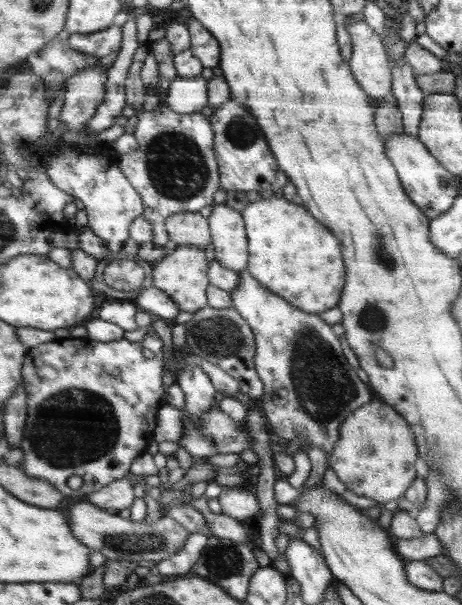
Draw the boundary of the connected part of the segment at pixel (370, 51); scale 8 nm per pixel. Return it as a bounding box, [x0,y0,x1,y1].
[346,20,393,107]

